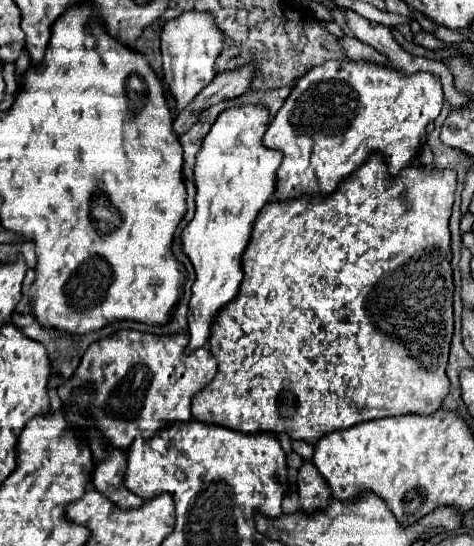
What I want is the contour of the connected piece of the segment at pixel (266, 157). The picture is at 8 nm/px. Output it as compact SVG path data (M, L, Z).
M260 104L234 106L224 110L214 122L212 130L206 134L204 144L196 156L196 214L192 222L182 232L182 248L194 264L196 282L192 286L192 300L188 308L188 332L190 344L188 352L202 348L210 338L210 326L214 314L226 306L232 298L238 296L238 286L244 280L242 270L242 254L248 248L248 240L254 228L254 222L262 210L262 206L276 192L276 172L282 162L282 152L264 146L264 132L268 128L268 108L260 108Z

